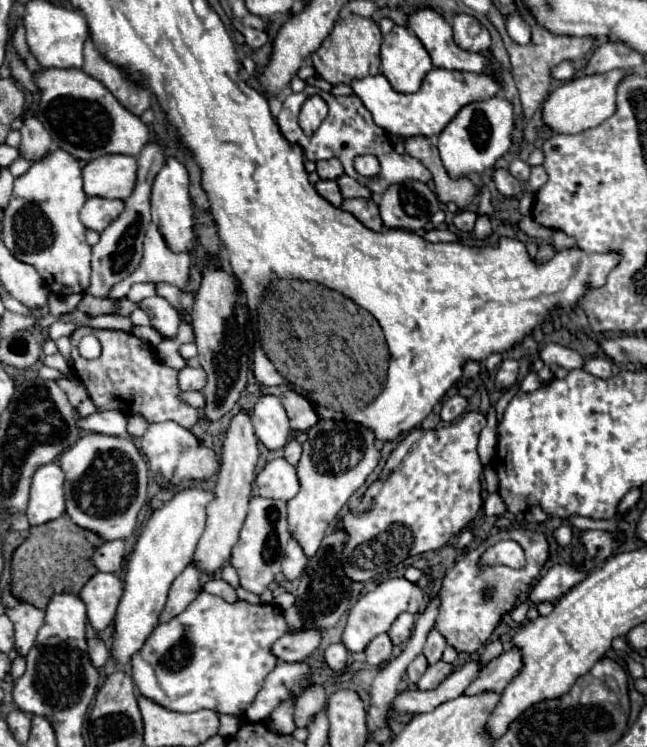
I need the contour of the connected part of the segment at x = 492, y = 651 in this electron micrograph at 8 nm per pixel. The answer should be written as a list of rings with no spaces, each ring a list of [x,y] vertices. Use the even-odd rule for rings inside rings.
[[[499,640],[489,642],[489,644],[483,648],[483,652],[479,654],[479,666],[485,666],[487,662],[491,662],[491,660],[499,658],[499,654],[501,654],[501,652],[503,652],[503,648],[501,648],[501,642],[499,642]]]

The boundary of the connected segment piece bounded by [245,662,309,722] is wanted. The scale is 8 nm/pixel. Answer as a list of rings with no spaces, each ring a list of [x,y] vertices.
[[[277,662],[275,670],[267,674],[263,688],[255,696],[255,702],[247,706],[245,716],[251,722],[265,722],[279,702],[287,700],[291,692],[299,692],[307,684],[307,672],[309,672],[309,666],[305,662],[299,662],[299,664]]]

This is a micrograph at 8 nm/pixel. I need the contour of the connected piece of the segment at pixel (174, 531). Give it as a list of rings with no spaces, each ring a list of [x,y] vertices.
[[[195,486],[183,488],[151,514],[127,564],[125,588],[115,616],[115,640],[111,652],[117,662],[129,662],[157,626],[173,580],[191,564],[195,546],[205,528],[205,508],[213,498],[213,490]]]

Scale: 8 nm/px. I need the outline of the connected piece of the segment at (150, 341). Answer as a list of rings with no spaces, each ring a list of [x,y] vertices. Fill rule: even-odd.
[[[135,326],[132,329],[132,333],[151,347],[155,347],[165,340],[165,338],[154,328],[151,328],[151,326]]]

